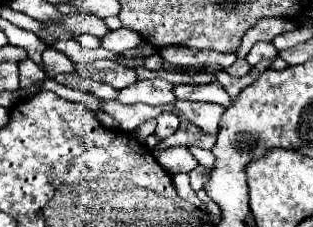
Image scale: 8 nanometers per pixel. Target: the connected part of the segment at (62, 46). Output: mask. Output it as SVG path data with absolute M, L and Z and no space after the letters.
M69 38L69 40L55 40L53 42L47 42L49 48L55 48L59 52L63 52L65 56L69 56L75 64L83 64L83 62L93 62L93 60L103 60L103 58L109 58L109 60L115 60L115 54L109 54L105 48L97 48L97 50L87 50L83 48L79 42L75 42L75 38Z

